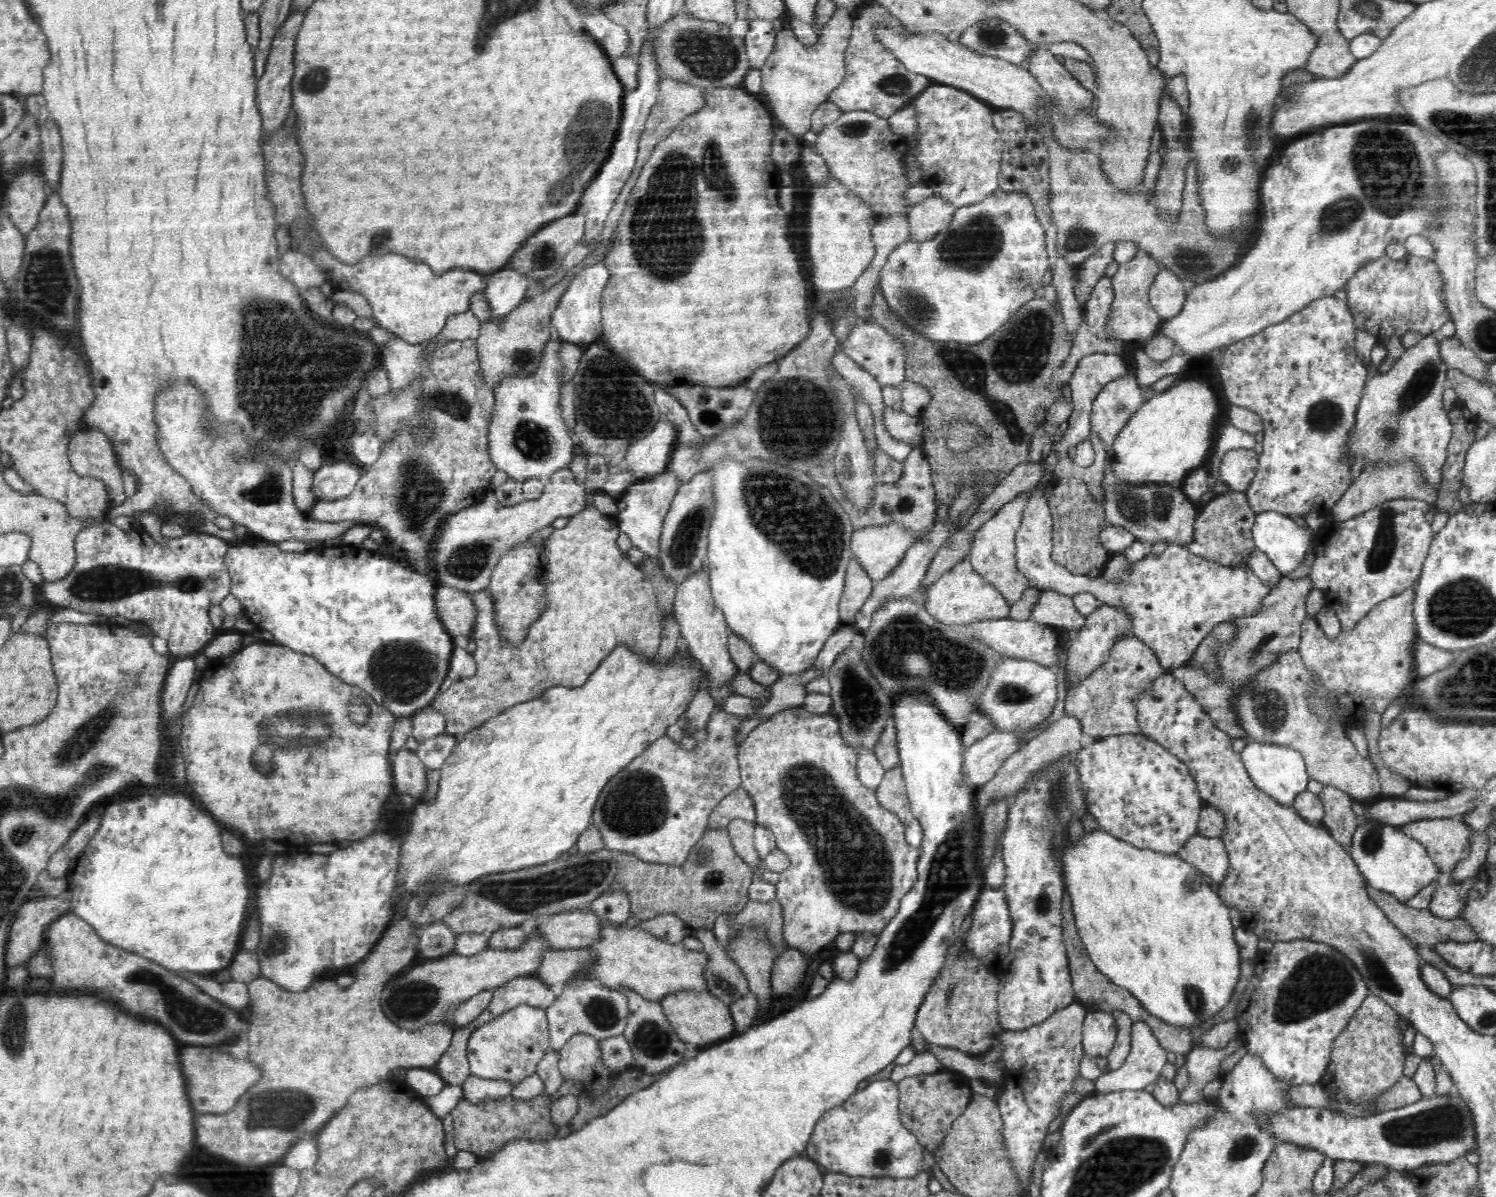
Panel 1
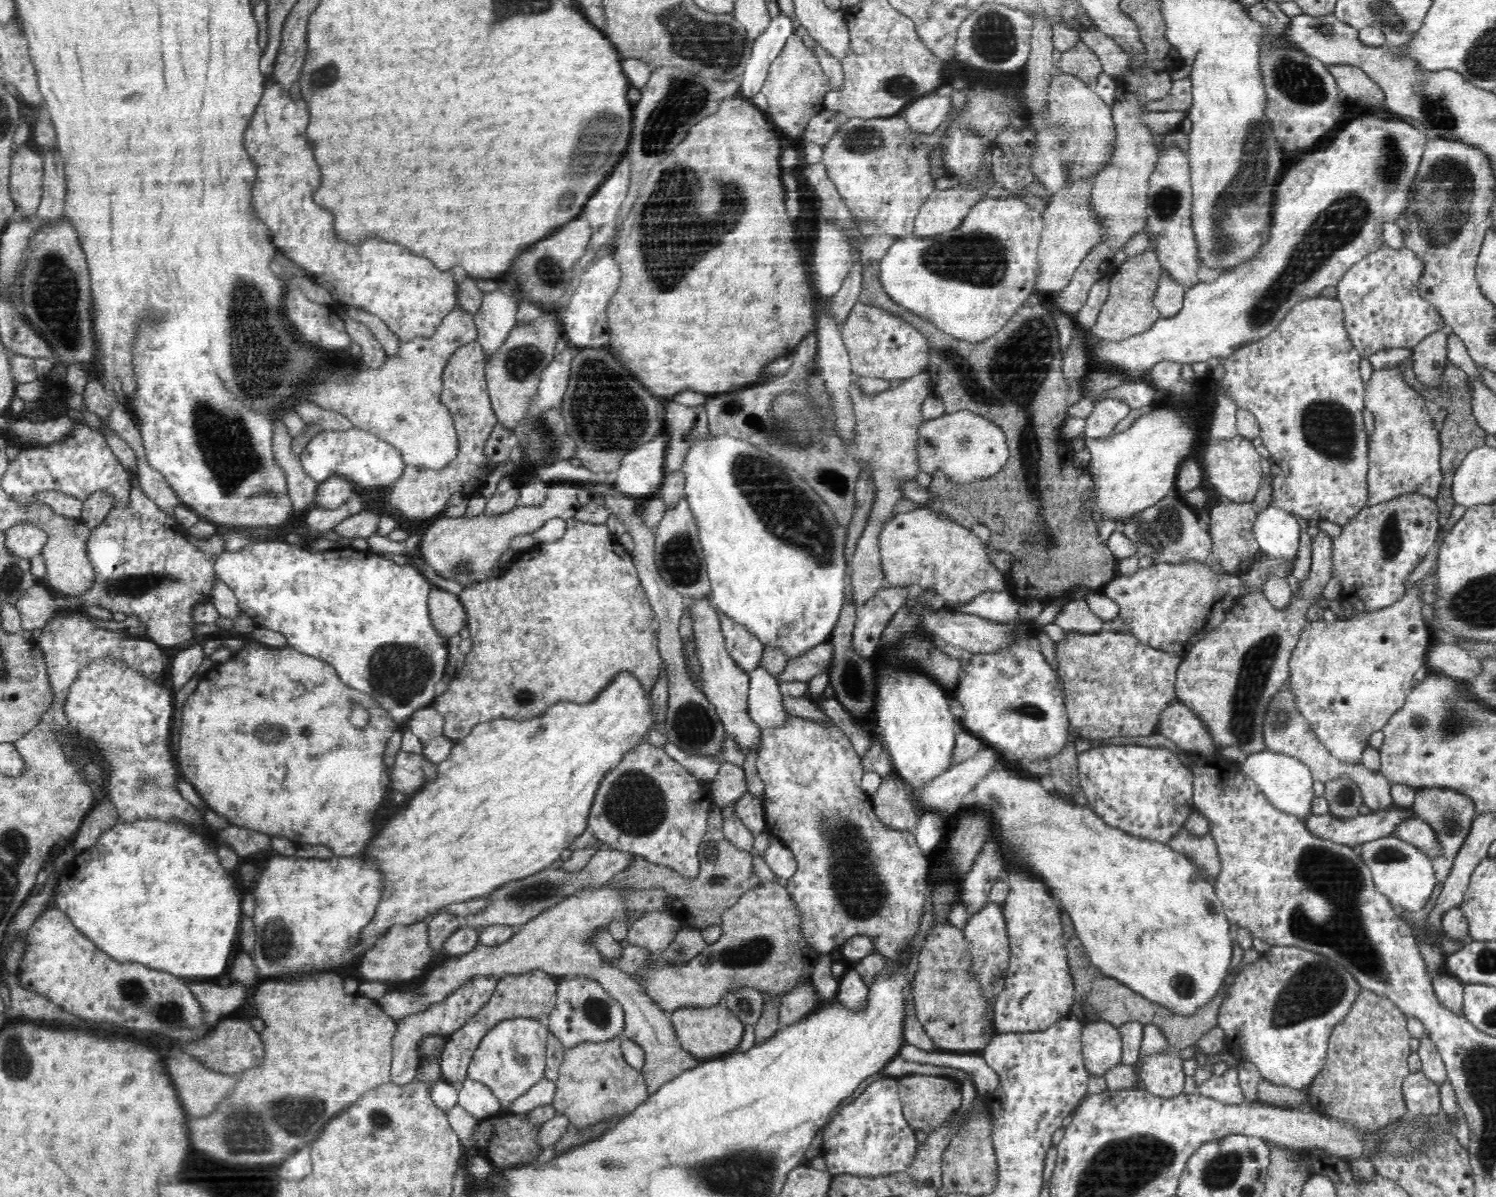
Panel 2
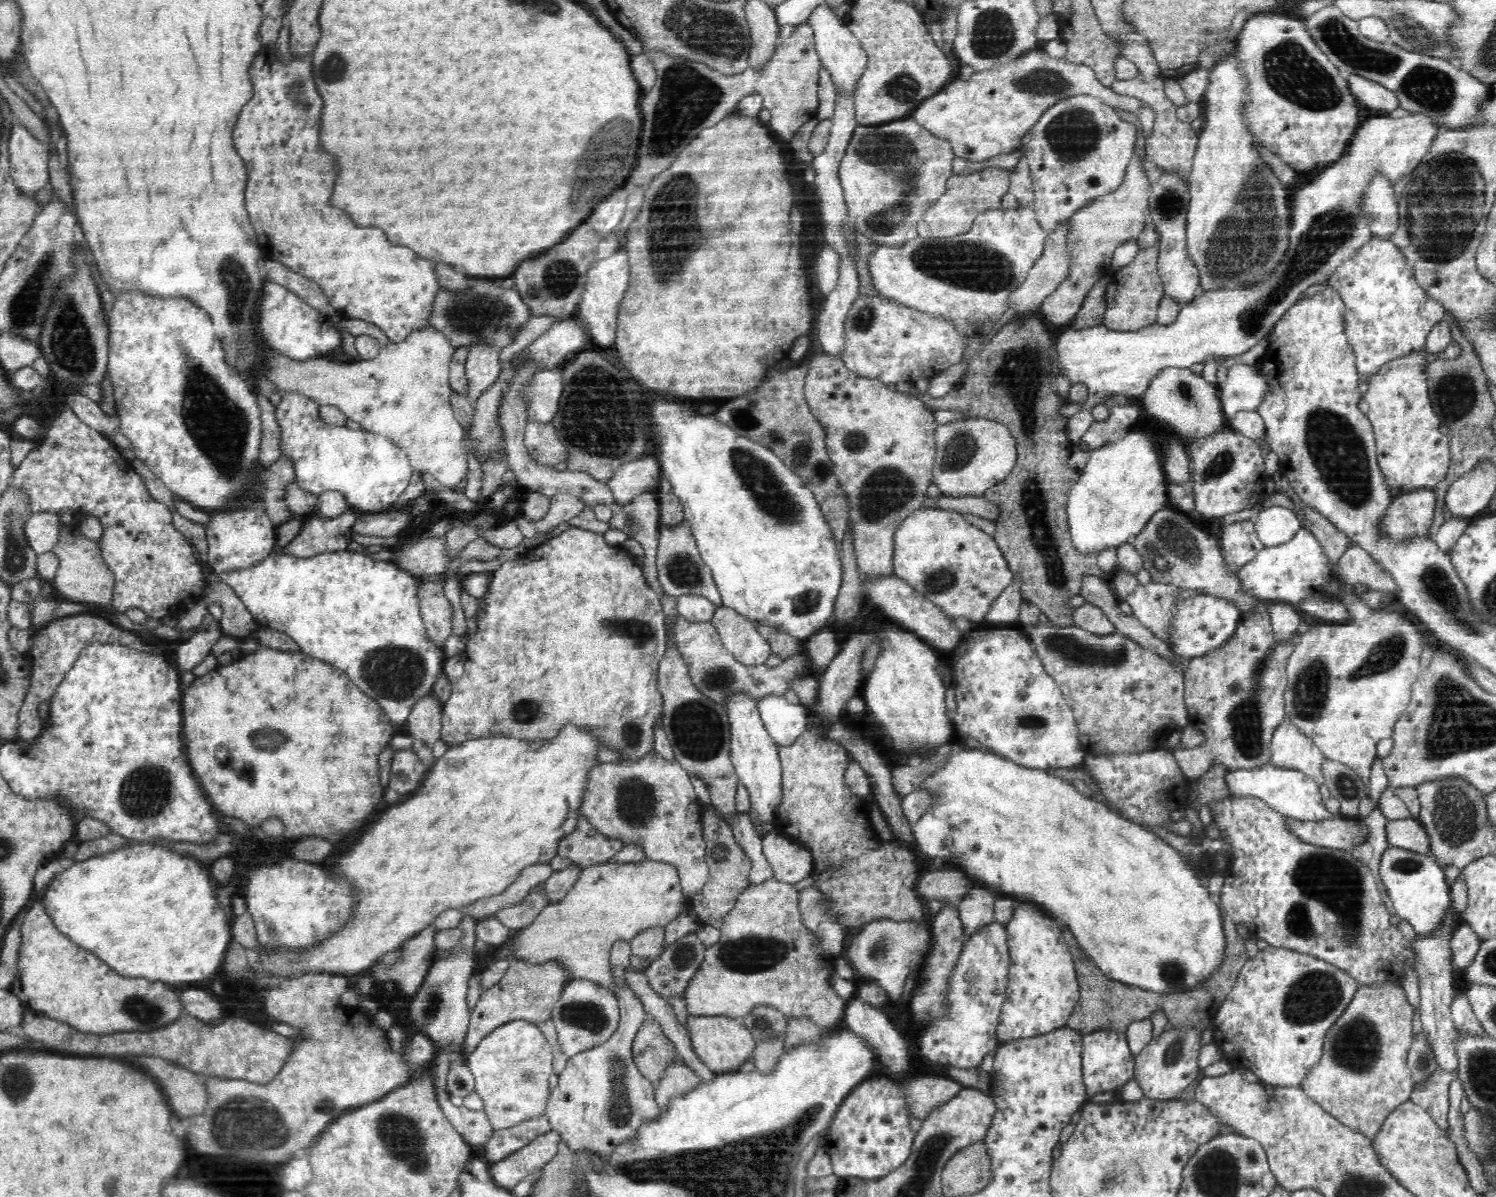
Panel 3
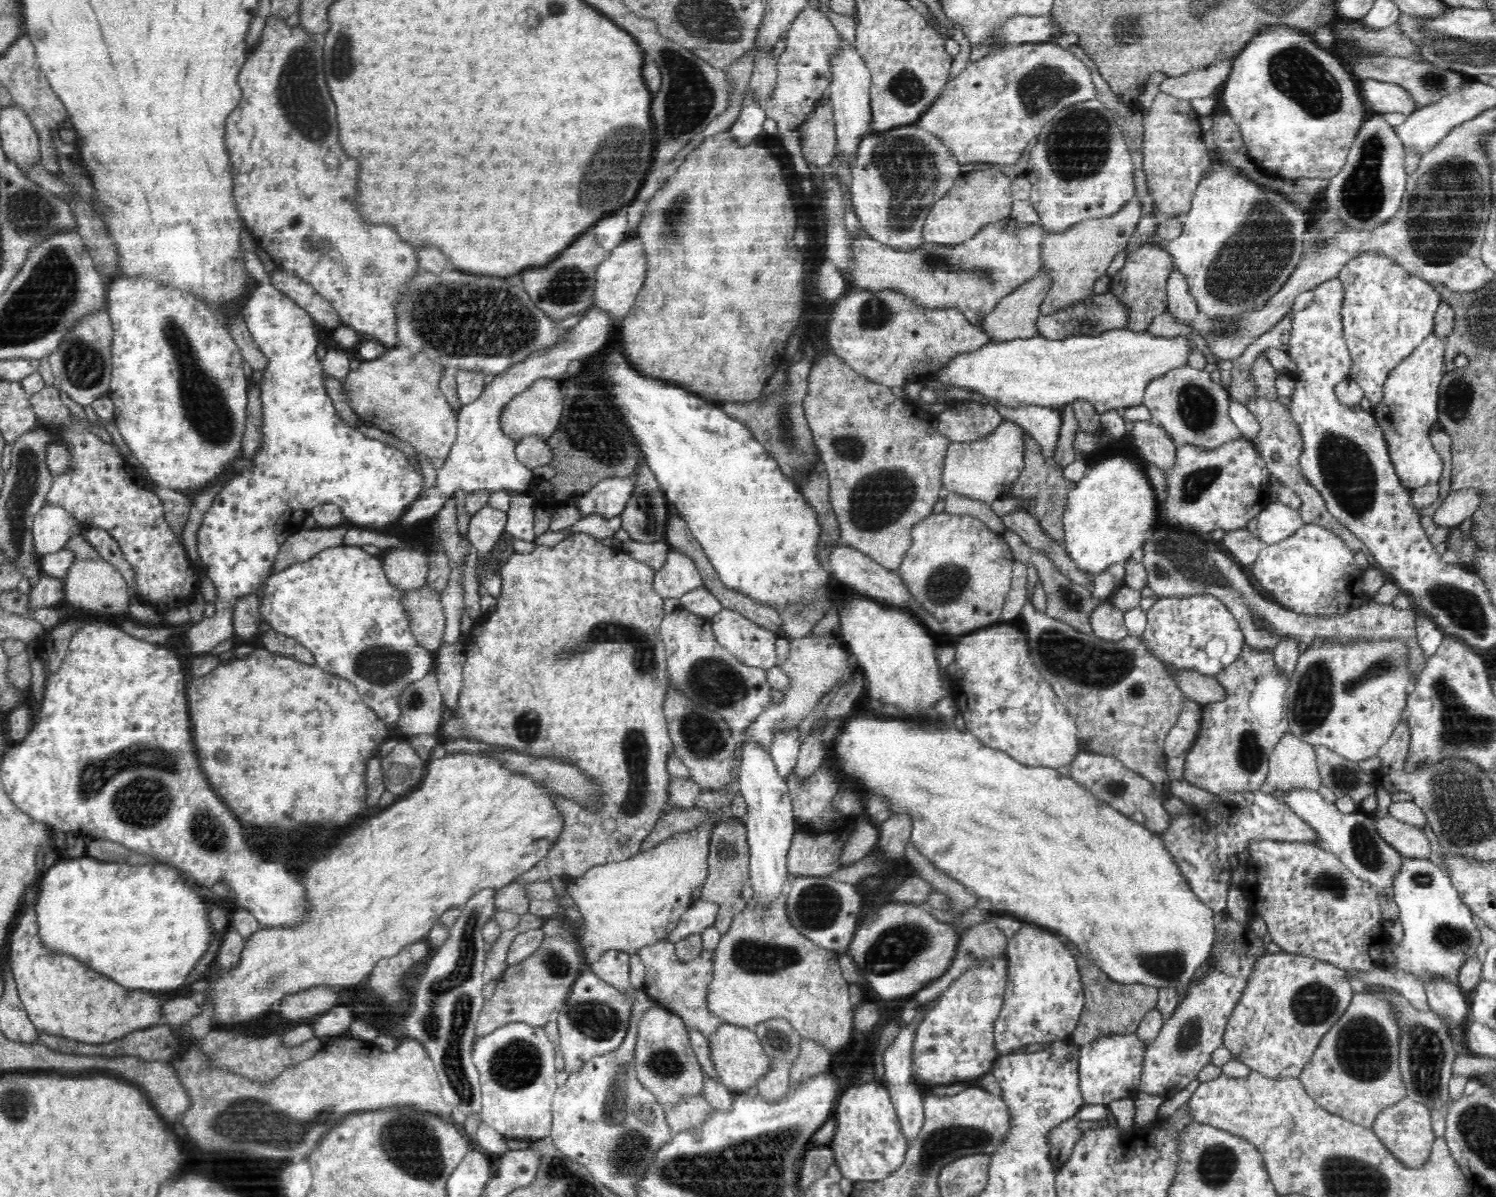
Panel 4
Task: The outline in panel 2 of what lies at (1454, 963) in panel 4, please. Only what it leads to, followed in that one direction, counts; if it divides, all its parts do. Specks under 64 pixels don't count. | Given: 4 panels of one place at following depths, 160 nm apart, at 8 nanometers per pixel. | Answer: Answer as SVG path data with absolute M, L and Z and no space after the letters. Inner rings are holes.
M1393 834L1360 846L1360 856L1371 869L1376 890L1385 894L1397 909L1419 910L1428 904L1432 891L1436 888L1435 869L1432 859L1418 847L1396 838Z

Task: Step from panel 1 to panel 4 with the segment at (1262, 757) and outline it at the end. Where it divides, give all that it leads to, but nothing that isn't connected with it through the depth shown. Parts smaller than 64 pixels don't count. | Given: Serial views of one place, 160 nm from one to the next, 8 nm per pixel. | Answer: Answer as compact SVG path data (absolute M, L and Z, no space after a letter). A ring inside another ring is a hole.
M1266 786L1260 789L1272 796L1278 797L1284 804L1287 804L1301 819L1304 819L1308 826L1312 827L1318 835L1319 840L1330 844L1330 850L1334 850L1336 858L1356 875L1361 882L1374 886L1380 892L1392 890L1394 880L1402 870L1402 853L1384 840L1376 830L1374 820L1368 814L1352 814L1340 812L1336 805L1327 802L1318 793L1318 789L1290 789L1282 791L1269 789Z

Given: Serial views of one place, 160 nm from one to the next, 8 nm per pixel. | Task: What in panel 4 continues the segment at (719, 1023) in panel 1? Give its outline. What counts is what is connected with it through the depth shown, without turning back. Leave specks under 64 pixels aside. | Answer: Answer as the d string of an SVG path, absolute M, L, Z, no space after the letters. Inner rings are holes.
M728 1024L728 1028L724 1028L724 1032L720 1032L720 1036L716 1036L716 1044L708 1044L708 1046L720 1082L730 1092L734 1092L734 1095L748 1095L750 1086L758 1086L758 1082L762 1078L766 1078L774 1066L758 1036L751 1029Z

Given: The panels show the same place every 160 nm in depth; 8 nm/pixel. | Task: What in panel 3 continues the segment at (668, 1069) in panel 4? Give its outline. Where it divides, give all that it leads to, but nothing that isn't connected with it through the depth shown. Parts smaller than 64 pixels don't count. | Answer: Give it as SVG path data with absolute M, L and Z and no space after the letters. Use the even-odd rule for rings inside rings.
M646 1014L643 1027L632 1044L636 1066L652 1084L660 1084L672 1064L682 1064L674 1044L663 1032L663 1026L653 1016Z

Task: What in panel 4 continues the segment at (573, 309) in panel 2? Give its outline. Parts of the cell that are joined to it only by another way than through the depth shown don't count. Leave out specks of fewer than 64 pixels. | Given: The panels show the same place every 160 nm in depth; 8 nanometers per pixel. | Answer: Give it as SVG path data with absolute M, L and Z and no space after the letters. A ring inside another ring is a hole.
M639 237L615 246L597 268L593 306L607 312L609 317L613 318L613 326L617 329L615 336L618 335L622 320L631 311L636 297L647 280L646 272L646 260L644 260L644 250L642 250Z

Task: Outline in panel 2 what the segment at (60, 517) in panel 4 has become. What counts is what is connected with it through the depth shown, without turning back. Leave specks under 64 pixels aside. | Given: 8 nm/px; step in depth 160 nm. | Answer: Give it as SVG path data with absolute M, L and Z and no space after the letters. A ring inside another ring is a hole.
M20 522L6 531L7 548L16 557L31 559L47 546L47 531L32 522Z

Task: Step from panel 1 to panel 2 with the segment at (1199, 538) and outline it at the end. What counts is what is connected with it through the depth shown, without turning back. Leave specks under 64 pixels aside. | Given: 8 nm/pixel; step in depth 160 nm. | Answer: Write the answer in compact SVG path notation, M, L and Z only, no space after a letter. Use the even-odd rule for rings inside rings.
M1224 502L1216 504L1209 513L1208 534L1213 545L1209 563L1219 564L1224 572L1240 576L1240 573L1252 568L1262 556L1260 546L1253 535L1253 526L1260 512L1253 502Z

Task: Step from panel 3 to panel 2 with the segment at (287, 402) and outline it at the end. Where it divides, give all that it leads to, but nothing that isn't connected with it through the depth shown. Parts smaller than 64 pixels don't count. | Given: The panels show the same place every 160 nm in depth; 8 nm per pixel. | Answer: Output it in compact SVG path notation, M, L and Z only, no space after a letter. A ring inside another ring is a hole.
M352 427L347 431L328 431L328 436L322 434L322 454L299 454L301 466L308 474L309 479L316 483L328 480L330 476L338 475L344 477L345 480L352 480L354 484L358 484L364 490L382 490L386 486L394 487L404 476L406 472L406 464L403 457L388 441L378 438L371 432L366 432L361 428Z

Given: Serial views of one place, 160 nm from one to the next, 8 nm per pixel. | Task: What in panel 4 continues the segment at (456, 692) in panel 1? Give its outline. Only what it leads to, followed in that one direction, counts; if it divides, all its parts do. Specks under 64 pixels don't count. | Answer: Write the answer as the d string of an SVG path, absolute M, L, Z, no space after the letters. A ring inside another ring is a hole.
M576 533L566 537L562 542L556 544L556 546L552 546L552 548L548 548L548 546L538 546L534 548L533 552L530 554L519 554L514 553L502 566L501 568L501 592L500 596L496 599L496 610L494 612L486 615L482 620L478 621L471 632L466 636L465 645L466 645L466 655L467 659L464 663L463 668L463 686L462 690L459 692L459 716L449 716L446 715L444 719L444 723L441 725L442 727L442 736L444 736L446 742L452 742L452 740L464 740L465 738L468 740L482 741L488 742L490 744L506 744L506 746L512 746L512 748L518 748L518 752L522 752L522 755L528 756L564 756L564 758L568 758L572 764L576 764L577 770L580 770L581 774L583 774L583 778L589 786L593 786L593 794L595 794L589 801L588 799L578 799L578 797L564 797L559 793L553 793L553 795L549 796L549 800L551 800L554 807L556 807L557 812L560 812L561 820L562 820L562 828L561 834L557 837L555 844L548 852L548 856L545 856L539 863L536 863L535 867L532 867L529 871L523 872L520 875L518 880L526 880L526 882L548 882L552 876L568 876L568 878L574 878L574 880L578 878L582 878L586 872L590 871L592 867L596 867L603 864L608 863L620 863L622 861L631 859L634 855L640 852L640 848L642 848L642 844L644 844L644 840L654 832L654 828L658 825L658 822L662 816L662 812L666 810L666 806L668 806L668 796L670 796L670 780L671 774L668 772L667 766L669 763L669 759L673 752L673 744L669 735L669 728L667 723L667 717L663 713L664 708L664 700L666 700L666 694L668 694L667 686L669 685L669 674L667 667L667 656L665 653L665 644L660 634L660 624L666 615L662 604L664 599L660 598L656 594L654 590L653 580L655 576L656 570L651 567L651 565L644 564L643 562L636 561L635 558L628 556L628 554L623 553L621 551L617 551L613 547L604 546L601 540L592 537L587 533ZM572 646L572 658L568 660L568 658L556 658L556 654L560 654L562 650L566 650L566 648L570 648Z

